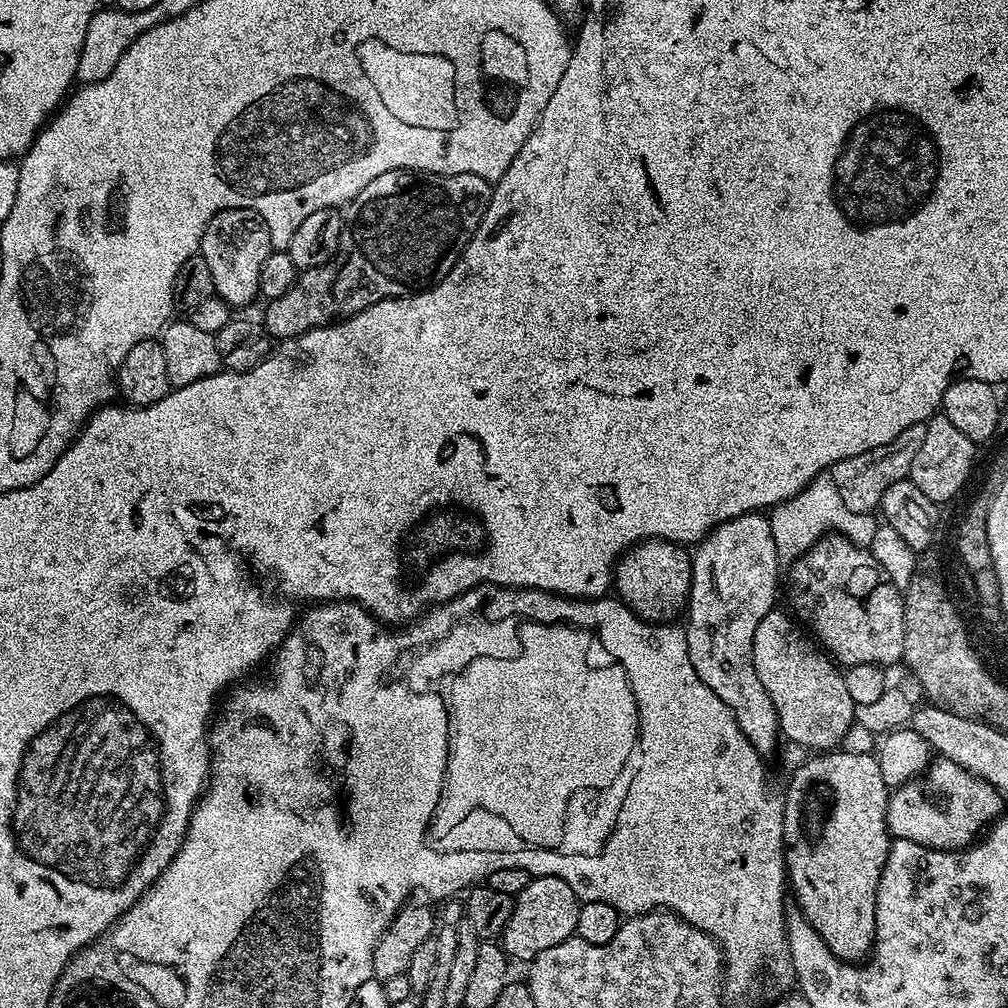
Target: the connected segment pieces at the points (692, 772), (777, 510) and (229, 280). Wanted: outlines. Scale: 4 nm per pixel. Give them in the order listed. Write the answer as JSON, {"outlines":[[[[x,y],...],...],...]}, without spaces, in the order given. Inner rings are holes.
{"outlines":[[[[573,598],[572,612],[568,612],[568,619],[577,620],[581,624],[598,625],[596,632],[602,646],[606,646],[606,650],[616,659],[616,663],[621,664],[626,670],[640,715],[640,739],[638,741],[640,769],[633,774],[628,789],[623,789],[624,804],[620,807],[616,828],[622,828],[624,844],[630,844],[630,848],[644,848],[644,858],[640,856],[638,860],[628,860],[628,866],[640,864],[644,860],[644,868],[634,872],[634,876],[640,876],[640,900],[634,902],[632,898],[624,898],[624,914],[671,910],[681,916],[686,923],[701,928],[722,949],[724,959],[722,964],[723,999],[728,1002],[733,1000],[736,1004],[742,1003],[744,996],[746,999],[752,1000],[760,992],[760,975],[763,974],[764,968],[768,968],[768,972],[776,984],[784,984],[787,980],[793,979],[792,962],[788,958],[784,931],[786,903],[784,904],[783,892],[786,892],[786,865],[784,862],[784,814],[781,801],[779,799],[772,800],[771,794],[768,793],[768,772],[764,769],[765,757],[756,752],[754,746],[750,746],[750,742],[746,742],[746,734],[742,734],[736,721],[736,715],[730,710],[730,706],[726,706],[726,702],[722,702],[722,698],[718,698],[718,694],[714,694],[714,690],[710,690],[710,686],[706,686],[706,682],[702,682],[702,678],[698,678],[698,674],[694,670],[694,662],[690,662],[690,650],[685,629],[683,627],[660,626],[657,627],[660,629],[657,630],[655,636],[652,633],[653,625],[641,620],[635,612],[631,612],[623,600],[619,598],[608,599],[582,600]],[[746,828],[756,828],[754,838],[746,838],[746,832],[742,832]]],[[[828,474],[815,476],[803,492],[777,504],[771,509],[768,521],[774,534],[774,546],[784,562],[796,560],[802,553],[810,551],[817,539],[825,534],[839,534],[861,546],[871,545],[878,527],[875,515],[847,508],[846,502],[842,502],[842,494],[838,494],[832,477]]],[[[231,208],[225,212],[219,212],[206,226],[206,230],[200,239],[200,251],[198,255],[210,266],[210,274],[214,274],[214,286],[216,295],[233,309],[239,310],[243,304],[248,304],[252,299],[260,296],[260,271],[262,262],[273,252],[270,242],[270,230],[266,222],[253,208]]]]}

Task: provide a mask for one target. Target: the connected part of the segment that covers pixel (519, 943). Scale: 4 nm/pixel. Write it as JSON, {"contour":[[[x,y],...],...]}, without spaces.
{"contour":[[[558,877],[529,879],[528,885],[515,897],[512,916],[502,933],[504,951],[513,961],[535,960],[542,950],[558,946],[558,942],[569,939],[575,933],[580,905],[574,891]]]}

